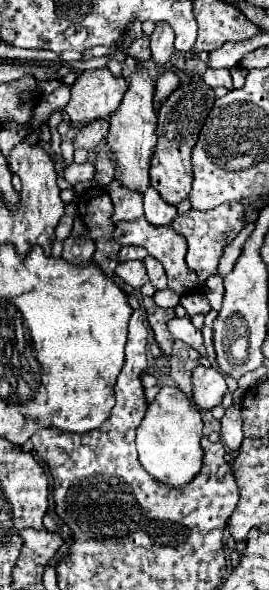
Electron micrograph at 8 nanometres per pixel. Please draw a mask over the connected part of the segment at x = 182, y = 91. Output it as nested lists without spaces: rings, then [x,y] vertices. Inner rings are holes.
[[[195,76],[183,86],[179,86],[159,108],[159,124],[157,124],[157,146],[151,160],[151,186],[161,194],[163,200],[177,206],[191,192],[191,150],[199,136],[199,130],[215,102],[215,92],[209,88],[201,76]]]

